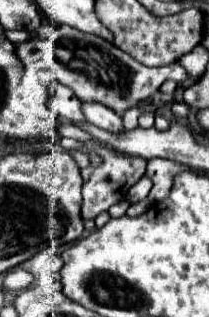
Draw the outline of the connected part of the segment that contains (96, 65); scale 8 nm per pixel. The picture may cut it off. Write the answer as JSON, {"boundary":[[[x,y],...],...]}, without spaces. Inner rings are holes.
{"boundary":[[[66,25],[58,27],[56,41],[30,39],[30,41],[18,43],[16,55],[26,69],[50,69],[54,77],[60,83],[68,85],[82,101],[98,101],[102,105],[108,105],[110,109],[116,109],[120,115],[126,109],[134,107],[138,101],[156,93],[166,79],[176,79],[178,83],[184,83],[188,79],[188,71],[178,61],[174,65],[150,69],[134,61],[122,49],[116,49],[112,43],[106,43],[100,37],[82,33]],[[36,47],[38,47],[38,53],[36,53]]]}

